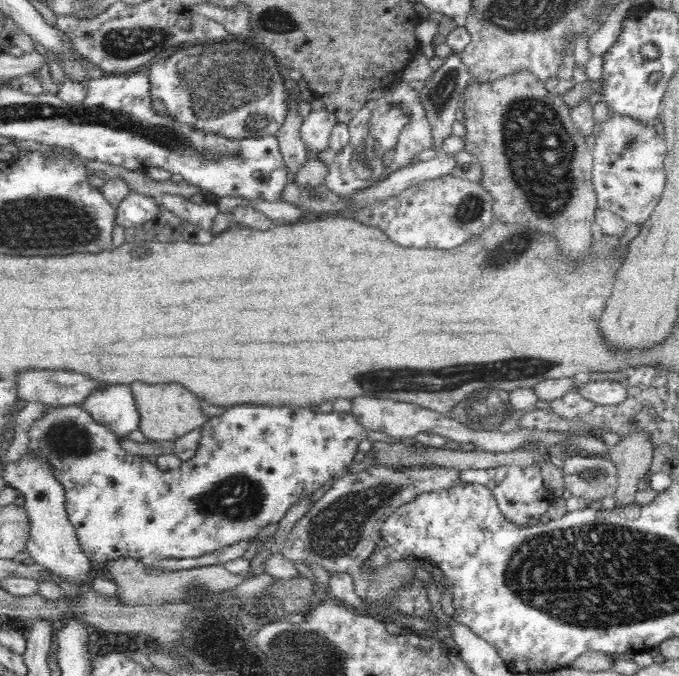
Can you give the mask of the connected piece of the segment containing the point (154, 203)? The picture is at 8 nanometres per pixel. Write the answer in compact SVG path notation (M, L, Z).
M131 191L116 210L115 223L129 229L138 229L146 222L156 219L163 208L157 198Z

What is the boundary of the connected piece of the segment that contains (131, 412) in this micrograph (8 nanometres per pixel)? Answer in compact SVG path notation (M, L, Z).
M110 384L104 391L92 394L84 405L96 422L102 423L110 432L113 432L119 437L130 436L132 432L140 430L140 413L138 412L133 393L126 384Z

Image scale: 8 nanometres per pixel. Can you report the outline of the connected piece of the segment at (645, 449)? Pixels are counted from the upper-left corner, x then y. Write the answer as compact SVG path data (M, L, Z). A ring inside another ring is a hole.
M642 432L631 433L629 437L620 437L622 442L618 446L608 448L607 458L612 460L612 465L616 468L618 474L618 484L615 488L616 506L623 507L635 502L635 496L638 492L638 484L648 481L651 473L651 464L653 460L653 449L649 443L649 437Z

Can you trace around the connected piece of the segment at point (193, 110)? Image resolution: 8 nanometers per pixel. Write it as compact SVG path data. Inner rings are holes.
M234 38L218 44L179 49L165 58L152 61L146 69L152 98L162 100L167 113L178 121L205 131L214 131L228 138L276 135L279 126L286 118L287 92L276 58L265 50L263 45L262 41L250 40L250 38L246 40Z

